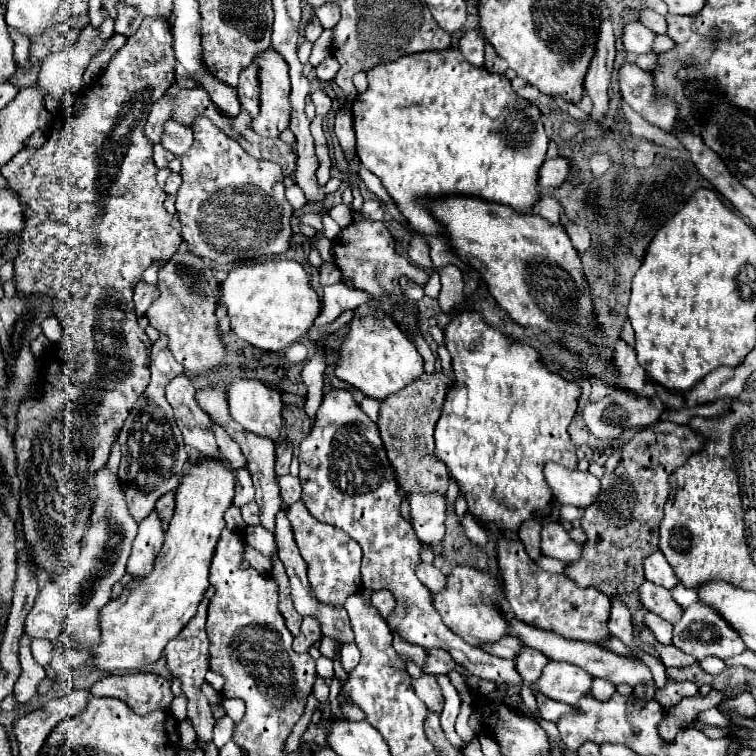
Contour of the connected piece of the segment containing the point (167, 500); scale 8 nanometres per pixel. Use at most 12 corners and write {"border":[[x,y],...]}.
{"border":[[173,493],[155,503],[161,521],[169,521],[175,509]]}

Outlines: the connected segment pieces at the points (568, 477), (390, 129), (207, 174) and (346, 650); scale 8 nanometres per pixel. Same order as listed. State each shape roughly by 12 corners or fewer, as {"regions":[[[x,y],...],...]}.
{"regions":[[[549,461],[545,479],[561,505],[585,509],[599,495],[589,471]],[[459,49],[367,71],[357,157],[417,231],[531,213],[549,137]],[[191,123],[177,219],[219,265],[289,249],[279,163]],[[355,643],[341,647],[341,665],[349,673],[359,663]]]}

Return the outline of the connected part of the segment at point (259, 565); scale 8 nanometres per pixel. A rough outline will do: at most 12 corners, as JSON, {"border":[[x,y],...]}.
{"border":[[245,545],[245,559],[259,575],[269,577],[271,561],[251,545]]}

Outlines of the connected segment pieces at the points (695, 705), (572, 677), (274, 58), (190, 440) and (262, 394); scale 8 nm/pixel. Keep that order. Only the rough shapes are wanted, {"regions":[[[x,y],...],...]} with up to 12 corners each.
{"regions":[[[719,693],[687,697],[665,709],[659,735],[673,743],[699,711],[715,707]],[[549,661],[531,683],[535,695],[573,705],[589,693],[591,675]],[[271,47],[255,55],[259,115],[251,129],[279,137],[289,127],[289,67]],[[185,375],[167,383],[165,397],[185,443],[219,459],[213,423],[195,403]],[[255,379],[227,387],[229,415],[255,435],[277,441],[279,391]]]}

